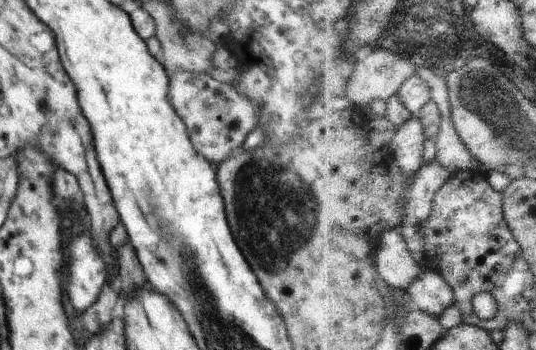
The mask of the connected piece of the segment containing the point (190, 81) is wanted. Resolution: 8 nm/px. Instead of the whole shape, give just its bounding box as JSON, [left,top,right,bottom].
[169,72,261,168]

